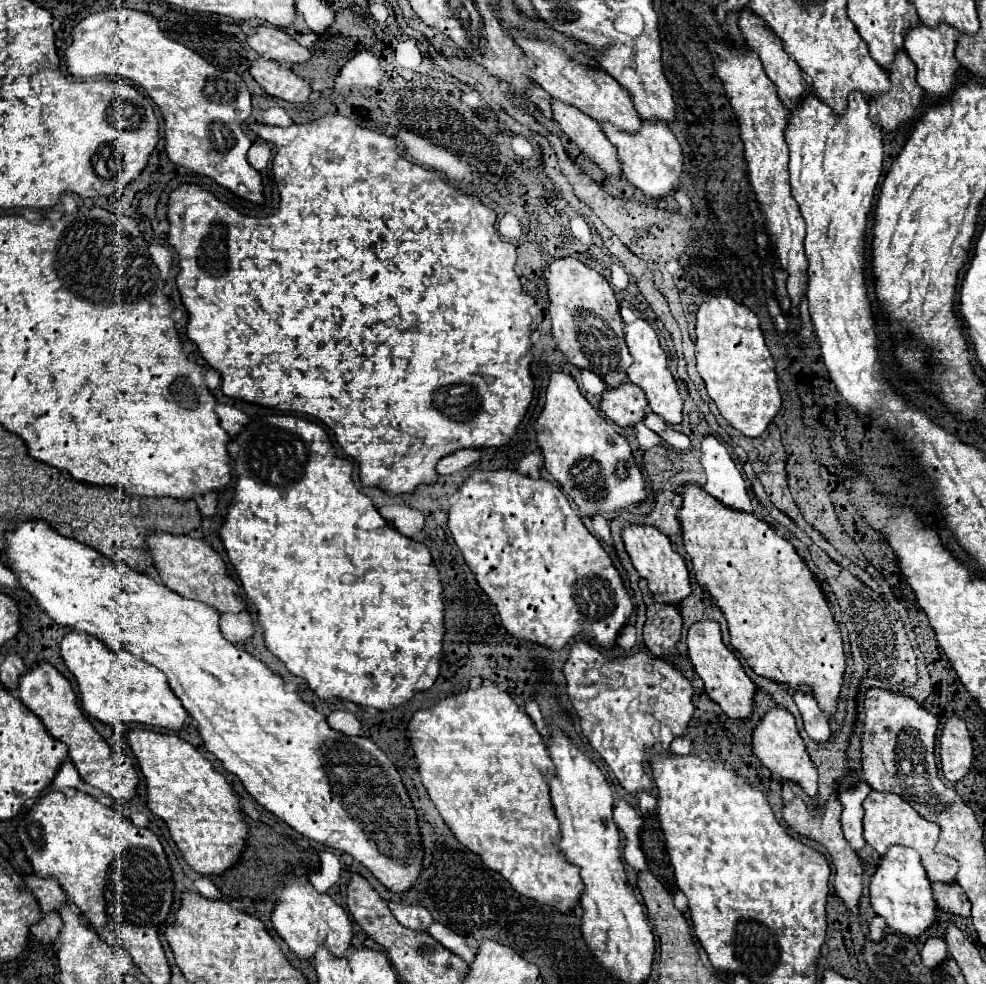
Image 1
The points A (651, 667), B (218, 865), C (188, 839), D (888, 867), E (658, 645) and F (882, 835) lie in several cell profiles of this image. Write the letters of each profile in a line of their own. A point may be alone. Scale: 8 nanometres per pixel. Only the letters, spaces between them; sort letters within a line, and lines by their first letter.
A
B C
D
E
F

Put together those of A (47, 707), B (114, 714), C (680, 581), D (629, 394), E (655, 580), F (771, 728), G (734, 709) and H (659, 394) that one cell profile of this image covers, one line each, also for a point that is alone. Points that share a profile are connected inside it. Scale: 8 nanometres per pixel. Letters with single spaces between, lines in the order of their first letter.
A
B
C E
D
F
G
H

